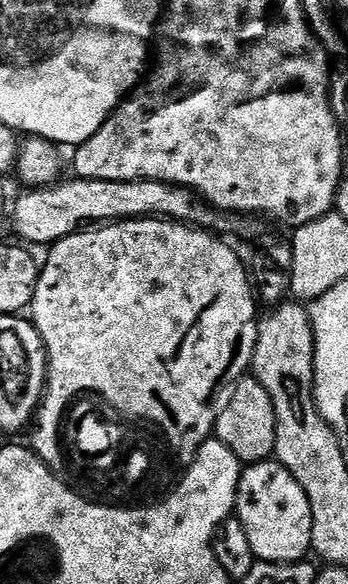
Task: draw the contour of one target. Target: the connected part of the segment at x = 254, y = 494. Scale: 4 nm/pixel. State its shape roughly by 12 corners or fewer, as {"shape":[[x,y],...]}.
{"shape":[[277,460],[244,469],[235,508],[258,561],[312,553],[305,488]]}

